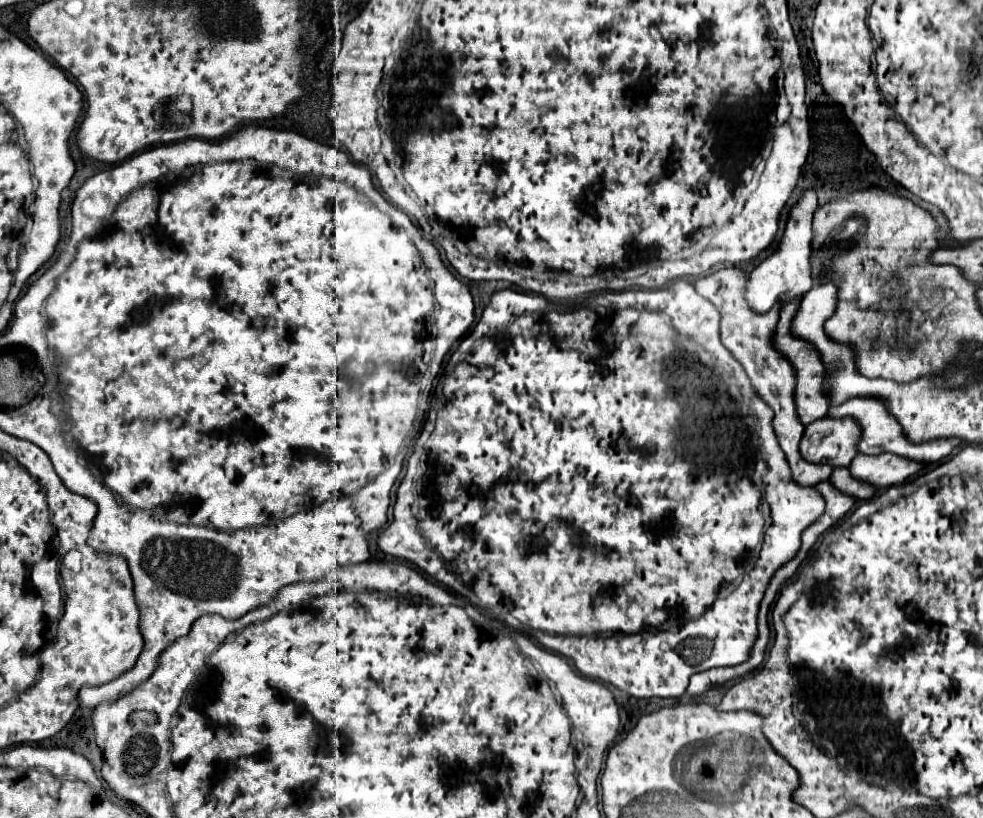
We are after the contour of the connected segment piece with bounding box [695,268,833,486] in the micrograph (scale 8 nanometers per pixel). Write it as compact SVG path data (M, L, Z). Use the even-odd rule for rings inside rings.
M723 268L709 276L695 280L695 290L701 296L705 296L709 302L713 302L717 306L717 310L721 310L721 342L723 342L723 346L741 362L741 366L745 368L745 372L751 380L751 386L755 388L759 398L763 398L767 402L767 406L771 406L771 410L775 412L773 430L775 430L781 450L785 452L793 480L801 486L815 486L819 482L827 480L829 474L833 472L833 468L827 464L803 462L799 456L799 440L803 436L805 426L799 422L799 418L795 414L795 404L793 404L795 370L779 352L775 352L773 342L771 342L775 324L779 320L779 308L773 308L767 314L753 314L743 298L743 290L745 290L743 280L745 278L747 278L747 274L737 268Z

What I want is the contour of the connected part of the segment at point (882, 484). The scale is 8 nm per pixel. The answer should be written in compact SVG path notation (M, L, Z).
M857 454L857 458L851 460L849 464L851 476L859 482L871 484L873 488L887 488L891 484L901 484L909 476L917 474L921 468L923 464L917 464L913 460L895 454L879 454L879 456Z

